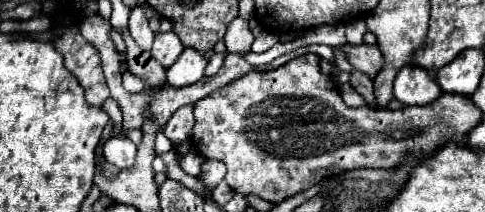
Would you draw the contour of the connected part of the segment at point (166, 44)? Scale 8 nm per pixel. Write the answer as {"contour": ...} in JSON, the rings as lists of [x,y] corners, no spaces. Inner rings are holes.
{"contour":[[[169,31],[169,33],[157,33],[153,47],[151,47],[151,55],[163,65],[163,67],[171,67],[175,63],[175,59],[181,55],[183,51],[183,43],[179,41],[179,37]]]}

